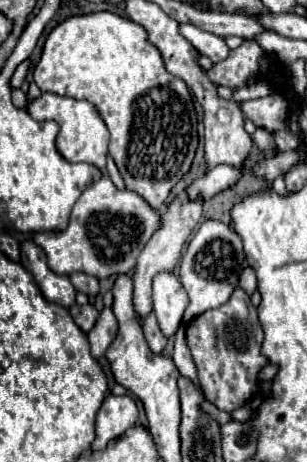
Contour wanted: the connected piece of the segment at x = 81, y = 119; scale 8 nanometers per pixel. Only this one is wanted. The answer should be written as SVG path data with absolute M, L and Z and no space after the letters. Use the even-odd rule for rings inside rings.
M41 93L33 103L29 101L25 111L35 119L35 121L57 121L61 131L57 135L57 149L59 153L71 161L83 161L91 163L99 169L105 169L105 159L107 159L107 143L109 143L109 131L105 121L99 117L99 111L95 105L83 99L73 99L73 97L61 97L57 93Z

